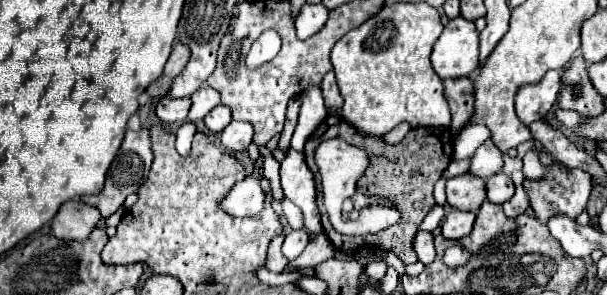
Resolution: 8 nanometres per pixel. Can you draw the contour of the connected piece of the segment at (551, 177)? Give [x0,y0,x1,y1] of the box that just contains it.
[524,154,590,224]

